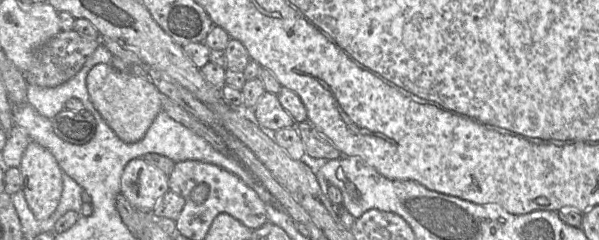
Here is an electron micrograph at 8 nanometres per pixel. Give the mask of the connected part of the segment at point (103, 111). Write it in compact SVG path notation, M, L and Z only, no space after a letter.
M97 64L88 73L86 85L91 102L106 124L125 143L136 143L162 111L161 94L150 79L125 74L110 64Z

